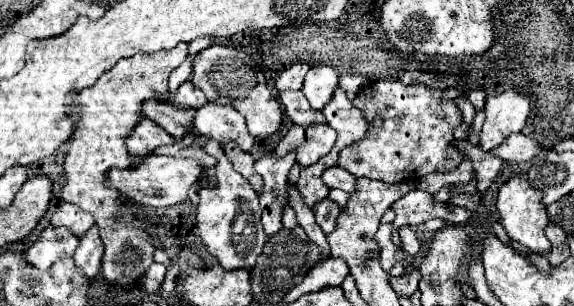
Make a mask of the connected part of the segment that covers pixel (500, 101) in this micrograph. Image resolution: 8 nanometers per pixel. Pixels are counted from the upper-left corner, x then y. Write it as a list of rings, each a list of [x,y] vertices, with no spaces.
[[[510,87],[500,95],[486,97],[484,125],[480,131],[482,151],[500,145],[508,135],[520,133],[530,117],[530,101],[524,99],[522,87]]]

